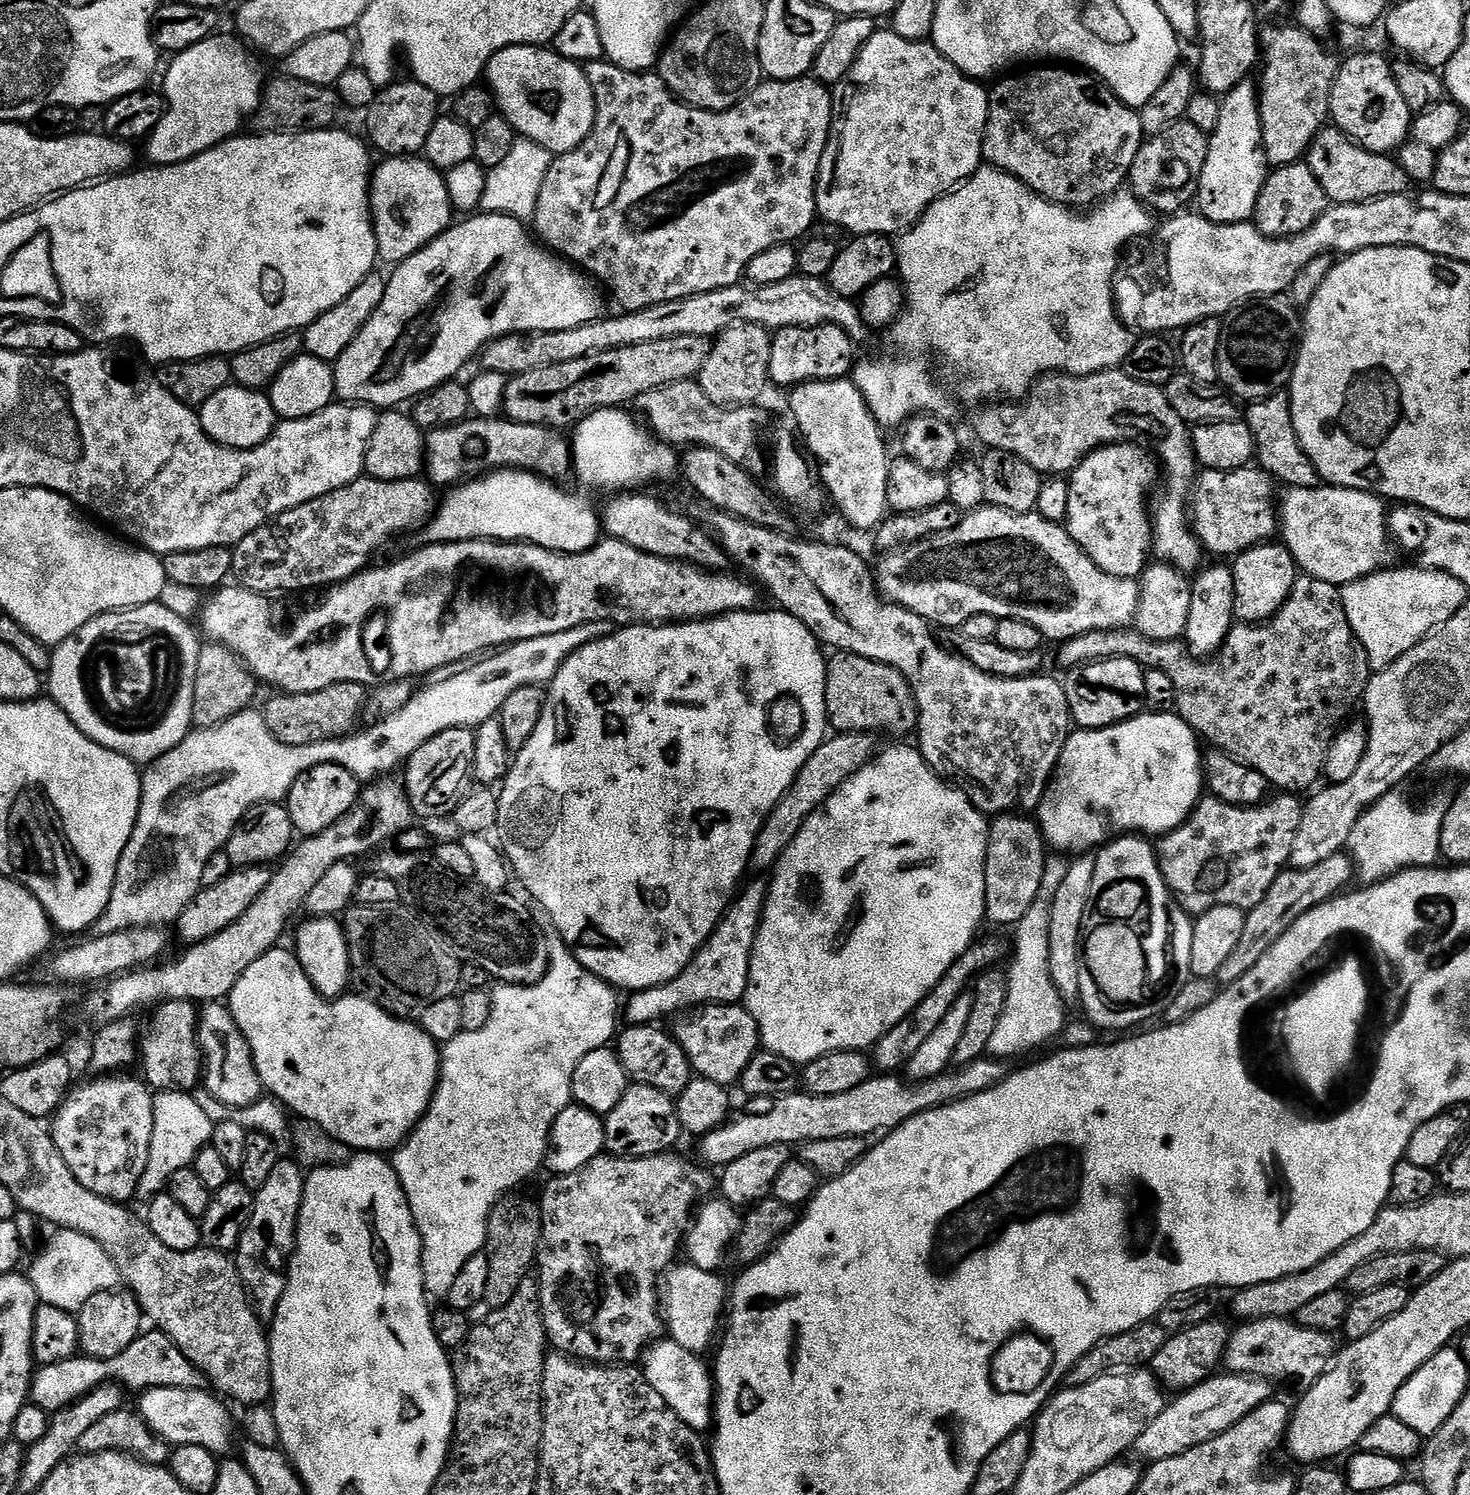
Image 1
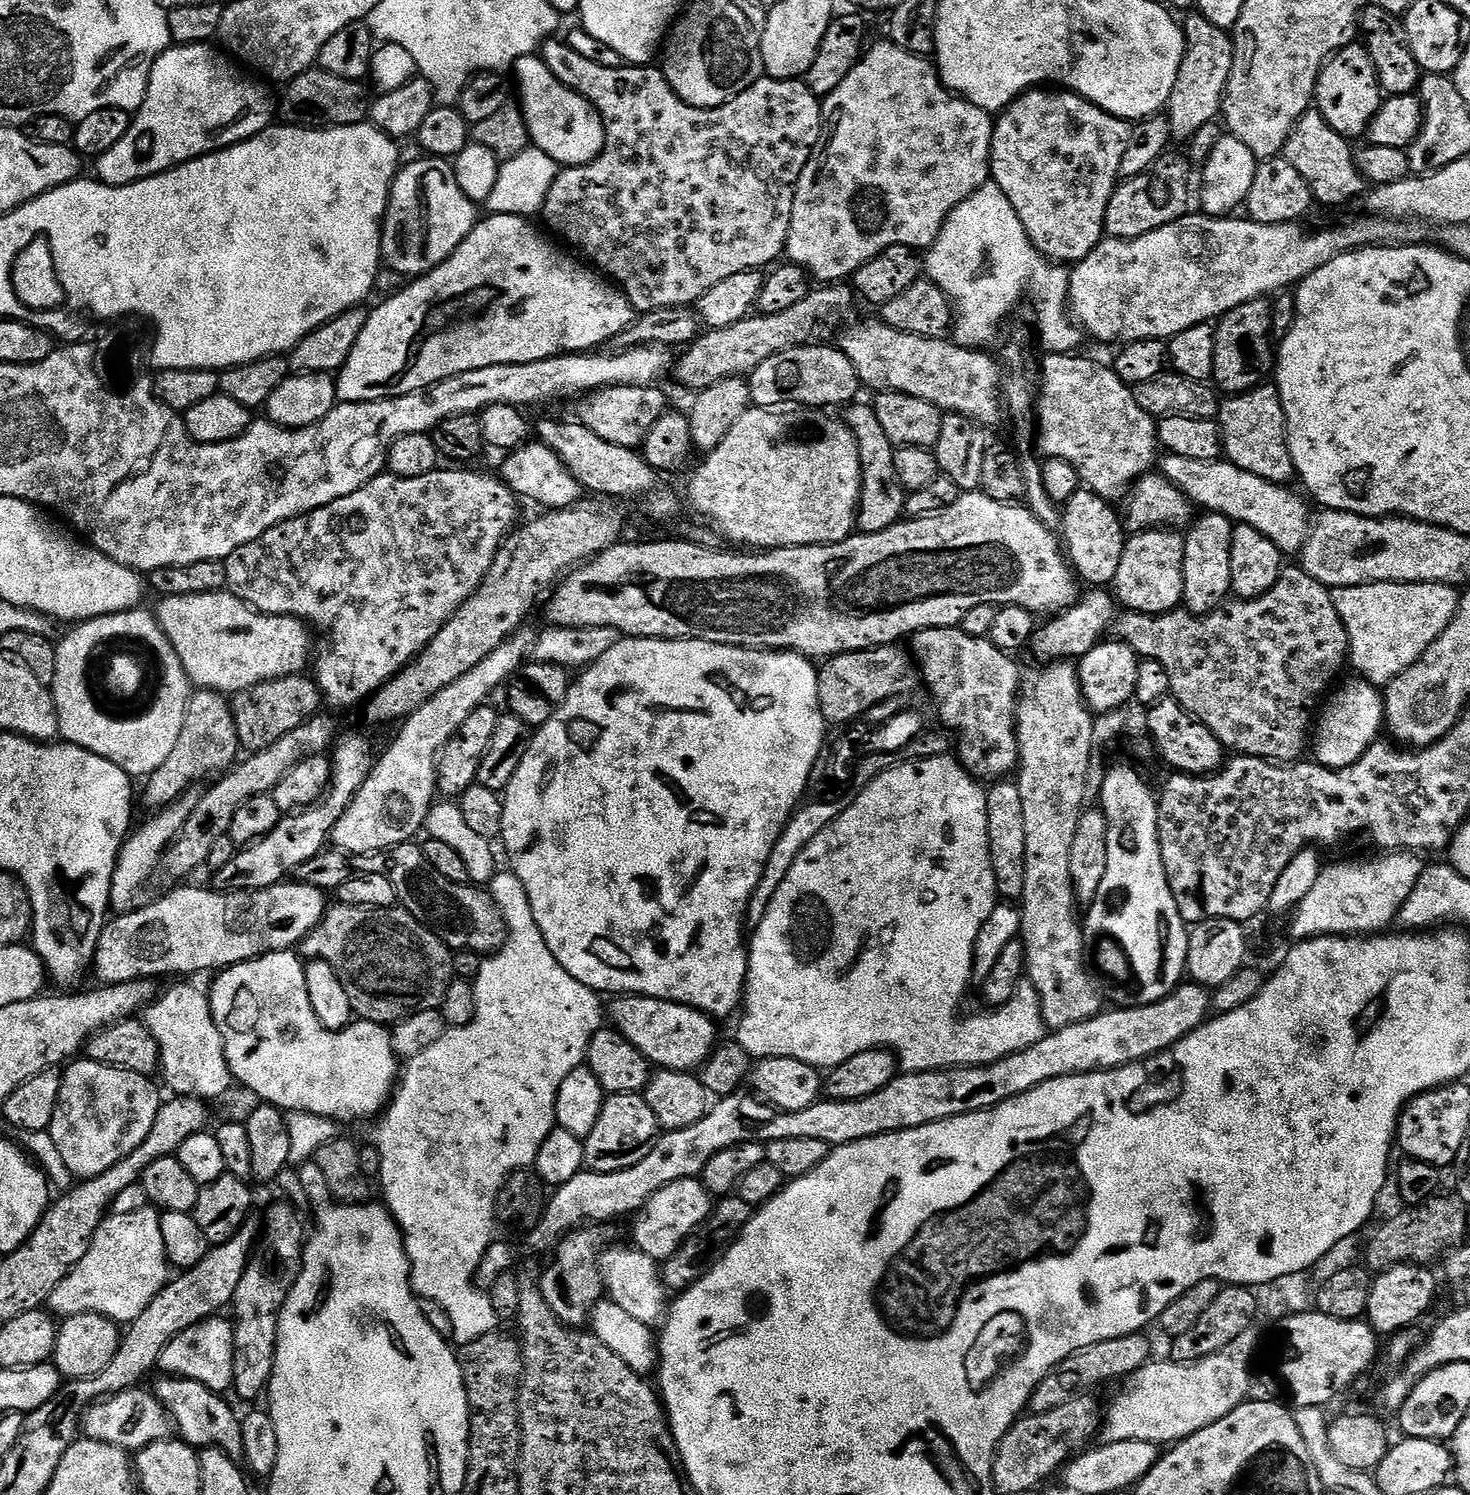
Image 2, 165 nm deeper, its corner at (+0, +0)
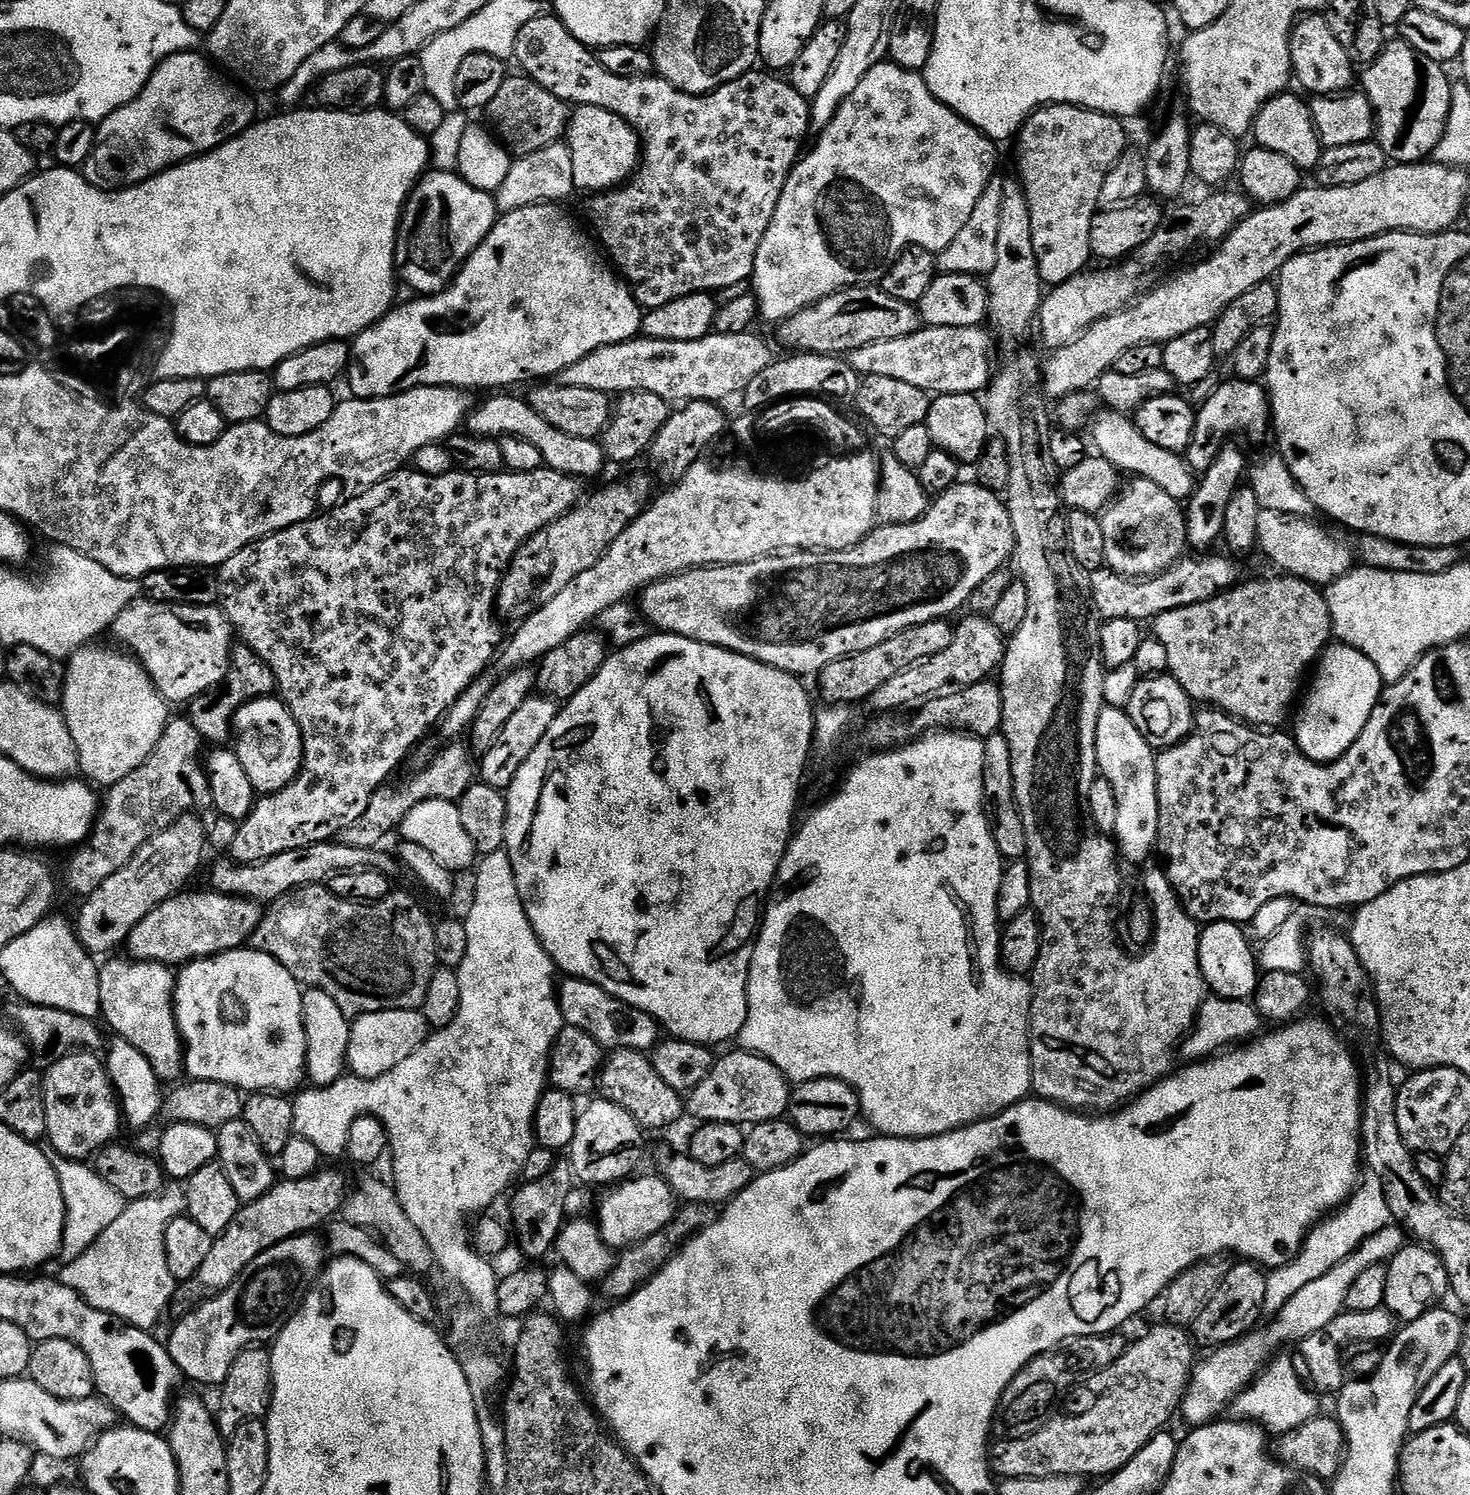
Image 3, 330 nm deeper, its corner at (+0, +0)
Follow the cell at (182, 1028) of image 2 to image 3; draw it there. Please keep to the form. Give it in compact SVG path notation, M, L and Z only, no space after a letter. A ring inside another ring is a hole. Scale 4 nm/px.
M119 956L109 959L106 966L101 967L100 973L100 1008L101 1017L108 1022L119 1039L127 1040L136 1050L146 1055L146 1060L153 1066L157 1077L168 1084L179 1081L185 1075L184 1070L184 1041L176 1025L175 1010L175 973L171 967L148 961L132 960Z

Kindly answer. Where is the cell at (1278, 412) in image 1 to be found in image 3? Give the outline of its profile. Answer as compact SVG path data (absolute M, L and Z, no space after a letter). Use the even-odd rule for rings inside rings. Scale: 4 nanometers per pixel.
M1235 378L1229 379L1229 384L1224 384L1221 386L1221 388L1216 388L1212 392L1212 397L1209 398L1208 401L1205 402L1204 405L1199 405L1197 414L1196 414L1196 425L1194 426L1194 434L1192 435L1192 438L1190 440L1190 446L1188 447L1187 453L1186 453L1186 459L1188 462L1189 468L1192 469L1193 473L1196 474L1202 474L1206 470L1210 470L1210 466L1214 462L1214 458L1217 456L1217 454L1220 452L1221 448L1225 447L1229 443L1228 440L1231 438L1231 436L1264 436L1267 434L1269 435L1270 432L1270 421L1272 419L1272 406L1268 398L1268 390L1267 387L1263 383L1254 381L1254 380L1238 380Z

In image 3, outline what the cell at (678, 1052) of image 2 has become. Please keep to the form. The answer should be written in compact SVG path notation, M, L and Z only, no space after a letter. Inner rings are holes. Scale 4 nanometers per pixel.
M564 978L559 981L558 995L565 1025L581 1028L605 1050L629 1048L635 1052L651 1053L658 1043L656 1020L642 1010L614 998L602 986L594 986L585 980Z

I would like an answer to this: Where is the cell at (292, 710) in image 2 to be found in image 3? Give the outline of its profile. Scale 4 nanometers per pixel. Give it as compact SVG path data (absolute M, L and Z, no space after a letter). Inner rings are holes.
M236 646L232 650L232 661L228 667L226 678L210 692L203 692L198 698L194 698L187 705L186 716L192 721L192 725L198 730L200 737L212 746L224 746L228 739L234 736L234 721L242 706L246 706L251 700L258 700L263 696L272 696L277 691L276 679L266 662L254 654L246 646Z

